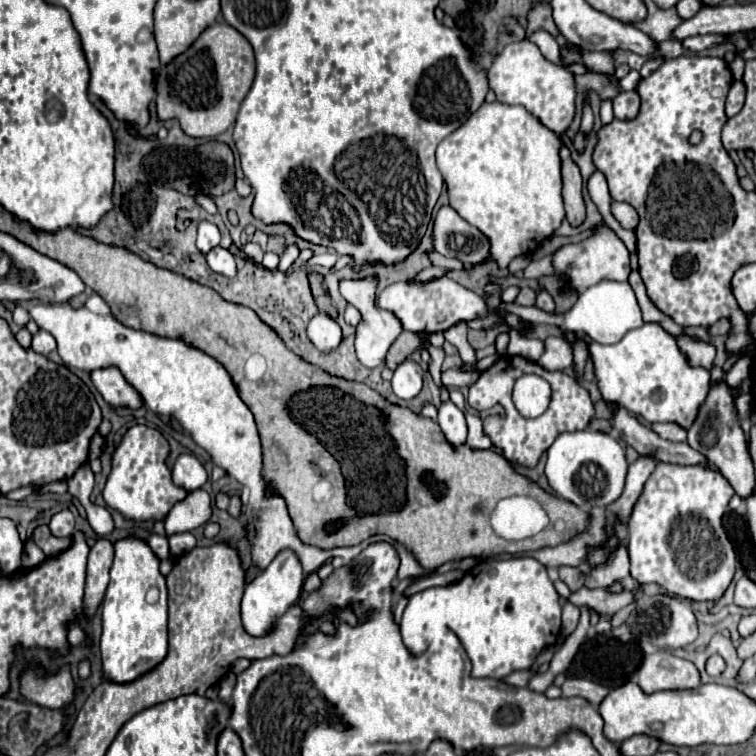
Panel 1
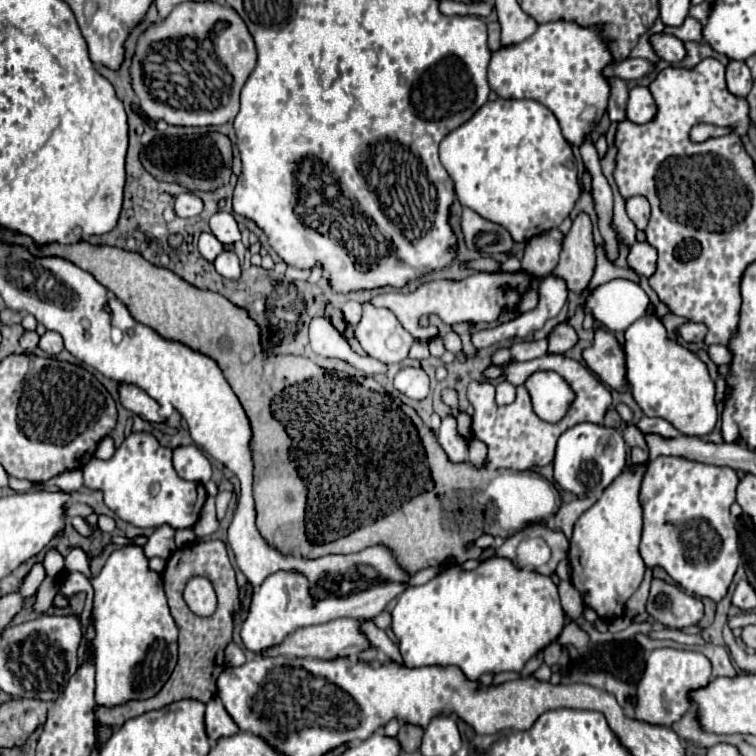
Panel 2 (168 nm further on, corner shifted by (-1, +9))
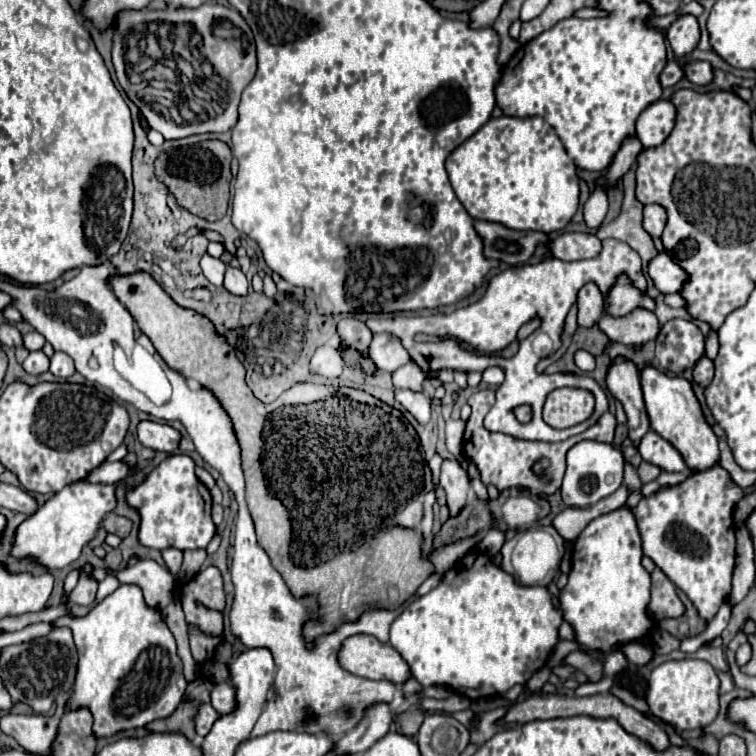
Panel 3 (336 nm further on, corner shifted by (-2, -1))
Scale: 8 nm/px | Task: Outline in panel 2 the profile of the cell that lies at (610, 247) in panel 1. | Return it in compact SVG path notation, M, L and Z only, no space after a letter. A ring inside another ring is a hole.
M636 242L630 248L628 254L628 264L632 266L632 270L644 274L646 278L650 278L654 274L654 266L658 260L658 252L648 244L648 242Z

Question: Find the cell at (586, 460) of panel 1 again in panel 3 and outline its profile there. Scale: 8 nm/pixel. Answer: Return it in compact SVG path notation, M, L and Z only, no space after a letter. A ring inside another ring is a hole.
M581 440L567 452L567 470L561 484L561 498L567 506L587 508L597 504L601 498L613 494L623 482L625 456L611 444L597 440Z

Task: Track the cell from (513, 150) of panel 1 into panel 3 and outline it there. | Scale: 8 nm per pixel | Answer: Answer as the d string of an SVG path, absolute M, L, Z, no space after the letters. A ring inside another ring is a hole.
M499 116L483 124L471 138L457 146L445 160L453 190L473 220L503 224L511 230L537 230L553 234L563 230L579 208L579 176L555 130L539 116Z

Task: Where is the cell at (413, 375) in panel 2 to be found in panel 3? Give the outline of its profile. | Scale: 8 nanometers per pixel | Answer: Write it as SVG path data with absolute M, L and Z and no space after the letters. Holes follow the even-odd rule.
M397 390L397 402L401 402L421 424L427 424L431 418L431 400L423 392L413 390Z

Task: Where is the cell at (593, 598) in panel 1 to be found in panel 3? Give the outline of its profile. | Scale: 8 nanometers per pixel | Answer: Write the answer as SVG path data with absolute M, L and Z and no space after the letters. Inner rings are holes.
M717 462L709 470L693 472L675 486L665 486L651 496L643 496L635 508L635 520L643 540L643 554L649 556L665 576L681 588L687 598L697 606L701 618L707 622L717 614L719 606L731 594L731 576L735 568L735 530L733 530L733 508L745 498L751 488L741 488L729 476L729 472Z

